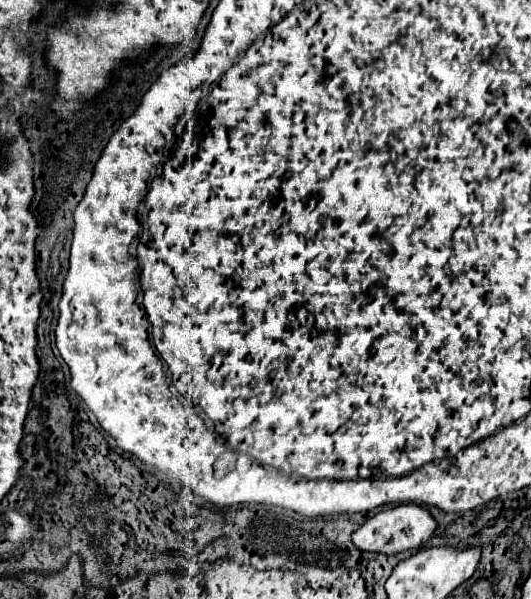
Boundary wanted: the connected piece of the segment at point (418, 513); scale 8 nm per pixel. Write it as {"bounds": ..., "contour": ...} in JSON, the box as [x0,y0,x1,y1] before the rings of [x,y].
{"bounds":[351,504,437,554],"contour":[[[401,504],[397,508],[387,508],[371,518],[367,518],[351,536],[355,548],[363,552],[381,552],[381,554],[399,554],[405,550],[419,550],[435,532],[437,522],[433,516],[417,504]]]}

